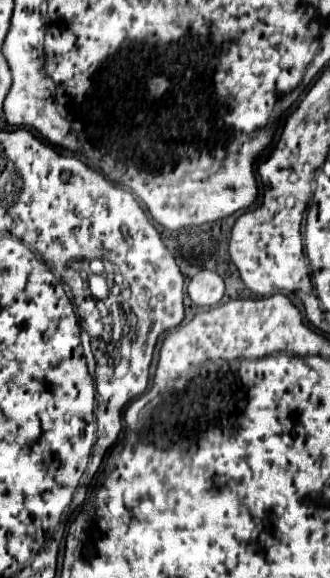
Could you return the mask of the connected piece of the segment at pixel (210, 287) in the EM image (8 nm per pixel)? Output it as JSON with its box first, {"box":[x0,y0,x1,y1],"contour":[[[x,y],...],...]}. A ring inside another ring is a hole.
{"box":[188,269,224,307],"contour":[[[202,269],[198,271],[188,285],[190,299],[200,307],[212,307],[216,305],[224,295],[224,281],[216,271]]]}

